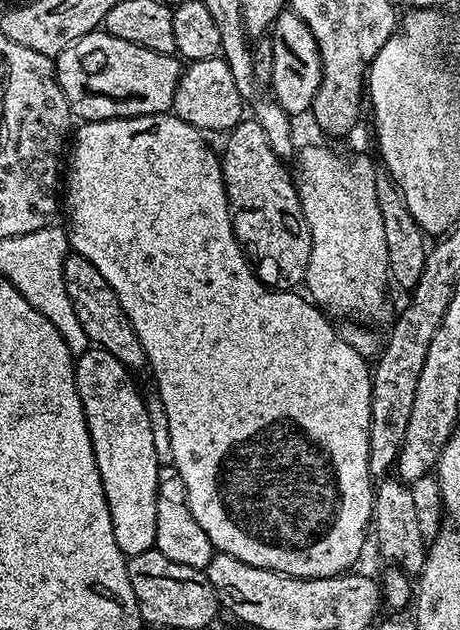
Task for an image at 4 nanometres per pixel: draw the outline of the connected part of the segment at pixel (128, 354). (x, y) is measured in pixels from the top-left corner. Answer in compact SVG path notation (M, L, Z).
M74 252L68 253L63 265L63 275L65 292L69 292L69 300L77 312L77 320L81 320L81 328L85 328L88 343L100 350L108 350L132 372L144 369L147 366L147 353L125 308L121 308L117 292L113 292L109 280L105 280L105 276L101 276L101 272L97 272L97 268L93 268L93 264L89 264L85 256Z

